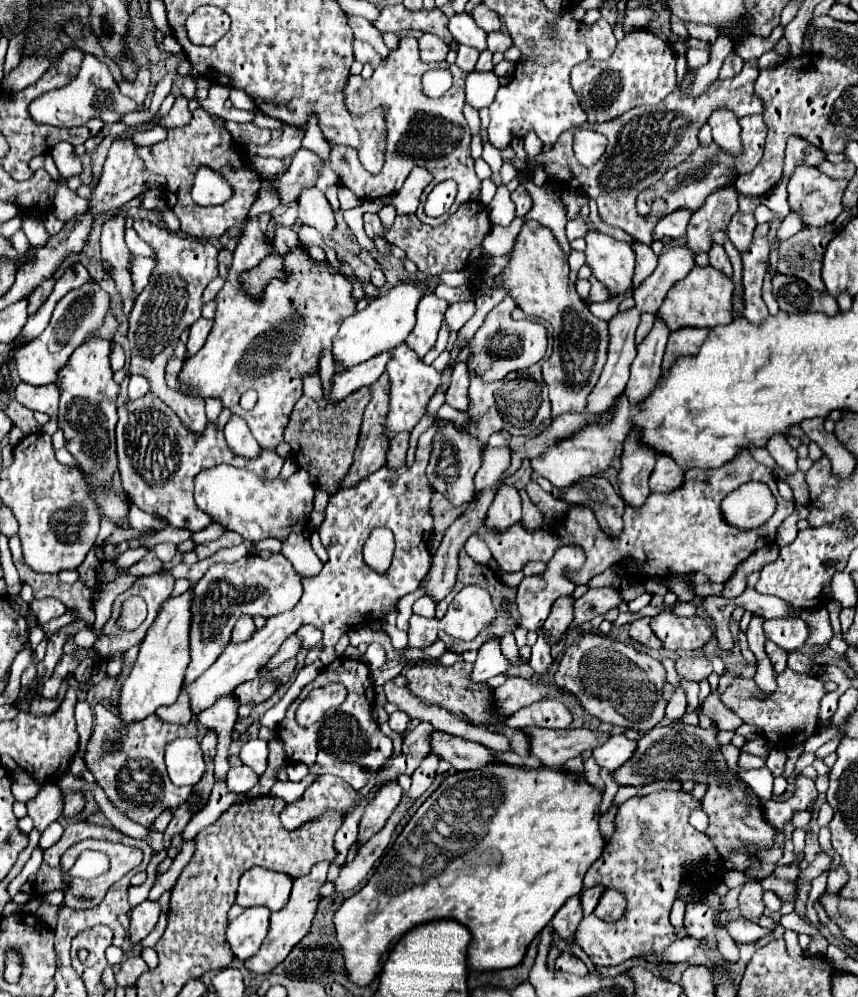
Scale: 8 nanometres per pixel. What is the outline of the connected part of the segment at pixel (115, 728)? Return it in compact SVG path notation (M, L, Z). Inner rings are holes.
M97 704L95 708L95 732L87 744L87 766L93 772L97 784L105 790L105 794L109 796L109 800L113 802L115 808L119 808L127 818L131 818L133 822L139 822L143 826L151 826L153 820L163 812L163 810L175 810L179 804L187 802L191 796L191 786L173 786L173 782L167 776L165 770L165 762L163 762L163 752L165 752L165 744L169 744L175 738L183 738L183 736L197 736L197 724L169 724L169 722L161 722L159 716L149 716L141 722L135 722L131 726L123 726L119 722L119 718L105 706ZM123 728L123 738L121 738L121 752L117 754L109 754L103 756L101 748L103 738L105 736L119 736L119 730Z

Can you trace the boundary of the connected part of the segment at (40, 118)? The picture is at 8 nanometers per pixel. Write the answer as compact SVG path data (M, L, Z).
M85 54L83 66L71 84L57 90L49 90L29 104L29 114L33 122L55 126L55 128L81 126L91 118L101 118L105 124L115 124L125 112L131 110L137 110L137 104L119 92L107 64L99 62L91 54Z

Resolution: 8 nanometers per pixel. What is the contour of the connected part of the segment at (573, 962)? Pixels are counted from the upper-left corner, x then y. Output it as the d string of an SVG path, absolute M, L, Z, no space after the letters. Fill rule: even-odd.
M563 952L557 960L555 960L555 968L557 970L563 970L563 972L571 972L571 974L577 974L577 976L585 976L587 974L587 966L573 954L569 952Z

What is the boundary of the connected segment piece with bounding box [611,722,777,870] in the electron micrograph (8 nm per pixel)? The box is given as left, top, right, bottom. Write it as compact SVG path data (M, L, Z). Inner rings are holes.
M679 722L661 724L639 738L633 758L629 758L619 770L613 770L611 776L619 786L643 786L655 780L691 780L695 784L705 784L707 792L701 798L701 810L709 816L705 834L713 840L727 870L745 870L747 866L761 862L757 852L773 848L777 834L765 834L765 822L755 818L755 806L741 806L741 800L749 802L753 792L741 780L739 772L727 766L727 760L721 754L721 744L717 742L717 732L719 728L715 722L711 728ZM749 822L755 826L749 826Z

